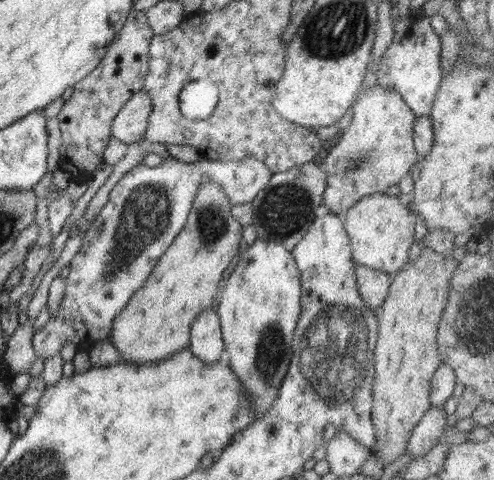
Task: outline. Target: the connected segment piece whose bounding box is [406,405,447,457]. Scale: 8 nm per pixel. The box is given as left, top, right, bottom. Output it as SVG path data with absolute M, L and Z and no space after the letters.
M431 405L413 428L407 444L406 454L412 456L425 455L436 443L440 441L442 432L446 429L447 414L443 407Z

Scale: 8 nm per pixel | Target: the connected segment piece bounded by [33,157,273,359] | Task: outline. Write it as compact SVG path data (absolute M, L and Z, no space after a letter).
M252 157L228 162L201 158L192 164L176 159L163 159L158 166L148 167L140 162L133 167L112 188L106 205L100 210L100 214L94 218L84 234L80 251L70 263L70 274L66 279L66 291L58 314L50 317L46 325L40 327L33 335L33 348L36 356L45 359L58 355L62 350L62 345L67 342L72 342L79 349L88 351L96 340L108 338L116 315L122 312L132 294L142 288L145 280L158 263L158 258L166 252L166 248L172 244L172 240L184 228L196 191L204 176L219 183L231 203L239 205L251 203L258 196L260 190L269 183L272 175L273 173L264 163Z

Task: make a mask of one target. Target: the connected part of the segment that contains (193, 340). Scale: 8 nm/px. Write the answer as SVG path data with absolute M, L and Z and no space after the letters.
M208 307L194 317L188 347L203 363L209 365L218 364L224 359L221 322L216 310Z

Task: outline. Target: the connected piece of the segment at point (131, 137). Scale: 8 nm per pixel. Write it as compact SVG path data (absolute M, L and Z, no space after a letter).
M144 89L133 94L112 122L112 138L127 144L140 142L146 133L152 109L151 98Z

